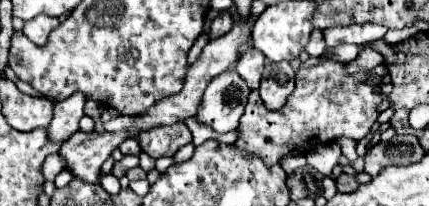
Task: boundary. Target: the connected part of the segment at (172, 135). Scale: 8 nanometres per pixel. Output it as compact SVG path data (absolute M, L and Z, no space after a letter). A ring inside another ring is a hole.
M181 122L171 124L171 126L157 126L153 130L143 130L139 134L141 150L153 158L173 156L181 146L189 142L191 142L191 132Z

